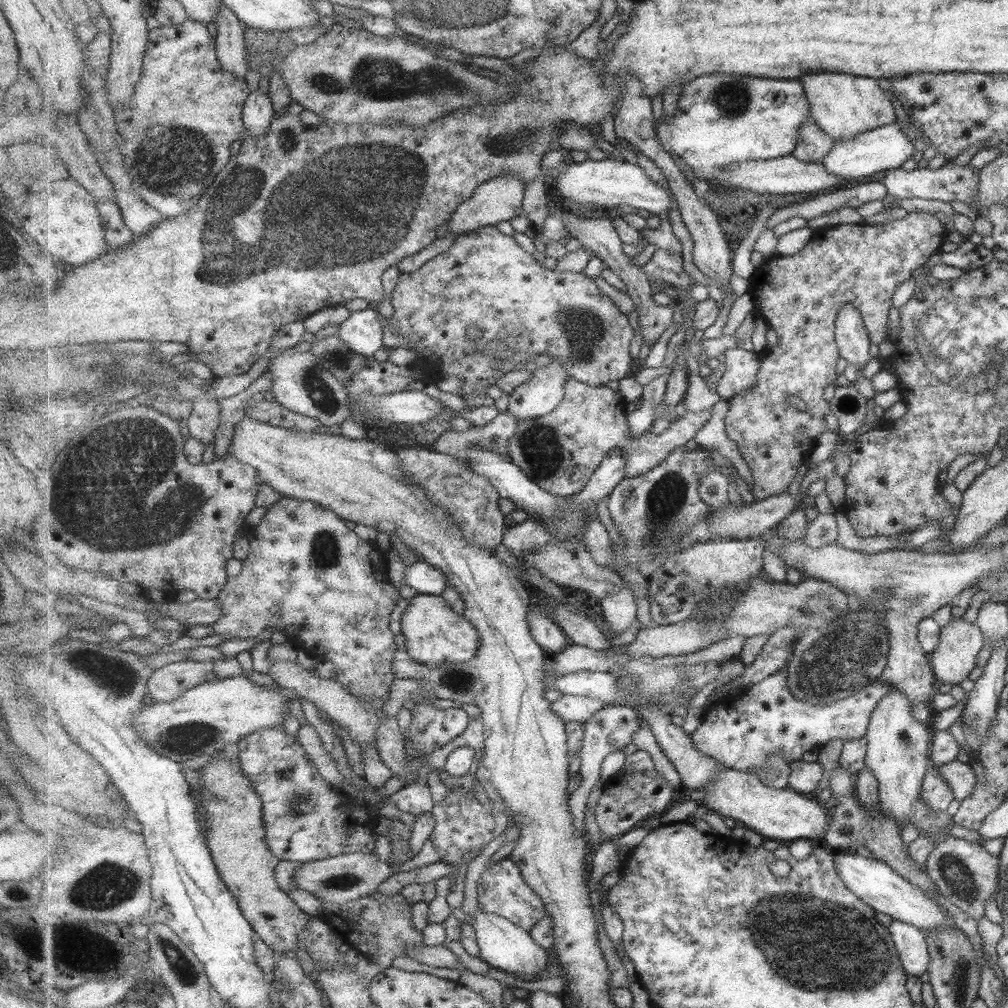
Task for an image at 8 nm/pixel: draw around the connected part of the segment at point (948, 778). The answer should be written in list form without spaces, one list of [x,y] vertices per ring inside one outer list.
[[[957,759],[936,767],[938,776],[950,787],[954,799],[961,802],[974,789],[975,775],[969,763],[961,763]]]

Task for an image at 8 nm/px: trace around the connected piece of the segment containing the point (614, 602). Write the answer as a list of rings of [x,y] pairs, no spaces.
[[[631,588],[617,590],[615,594],[605,597],[600,602],[604,620],[609,624],[609,628],[614,636],[625,632],[637,619],[637,600]]]

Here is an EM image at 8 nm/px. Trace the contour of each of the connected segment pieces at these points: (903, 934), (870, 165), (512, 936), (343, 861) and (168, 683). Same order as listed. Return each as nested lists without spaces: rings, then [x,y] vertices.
[[[892,920],[889,926],[903,968],[908,975],[919,977],[925,972],[929,962],[928,946],[923,930],[900,920]]]
[[[893,122],[873,130],[867,130],[853,138],[836,141],[831,153],[821,163],[829,172],[841,175],[842,178],[847,177],[848,180],[861,178],[861,176],[870,176],[879,170],[899,169],[901,163],[907,158],[911,158],[911,154],[915,152],[913,143],[904,135],[897,122]]]
[[[477,909],[474,917],[468,919],[478,934],[482,960],[489,966],[513,975],[527,974],[539,978],[552,965],[551,950],[535,942],[530,932],[498,914],[489,914]]]
[[[355,851],[351,854],[302,863],[293,872],[294,882],[301,890],[307,890],[319,900],[331,904],[345,904],[376,894],[377,888],[395,874],[389,862],[383,863],[375,853]]]
[[[189,658],[188,660],[169,663],[155,670],[148,682],[151,699],[153,702],[173,702],[173,700],[179,700],[183,694],[187,693],[187,690],[206,683],[207,674],[213,672],[213,668],[216,668],[216,661],[220,662],[220,659],[202,662],[199,660],[193,661],[193,659]]]

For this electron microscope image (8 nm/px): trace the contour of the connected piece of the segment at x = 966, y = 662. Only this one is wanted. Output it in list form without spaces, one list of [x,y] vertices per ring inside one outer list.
[[[953,618],[949,623],[940,628],[938,641],[931,653],[931,666],[934,669],[937,684],[957,685],[966,680],[969,671],[975,667],[977,652],[983,644],[983,633],[973,623],[966,622],[963,618]]]

